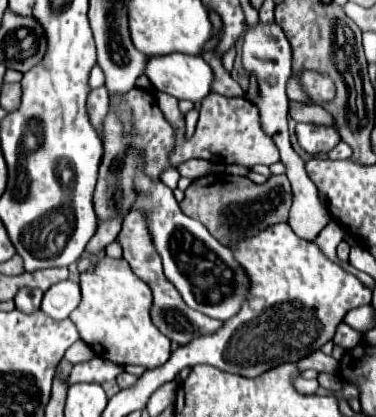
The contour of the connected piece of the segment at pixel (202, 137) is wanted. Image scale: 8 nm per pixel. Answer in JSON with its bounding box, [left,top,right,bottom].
[157,93,279,167]

